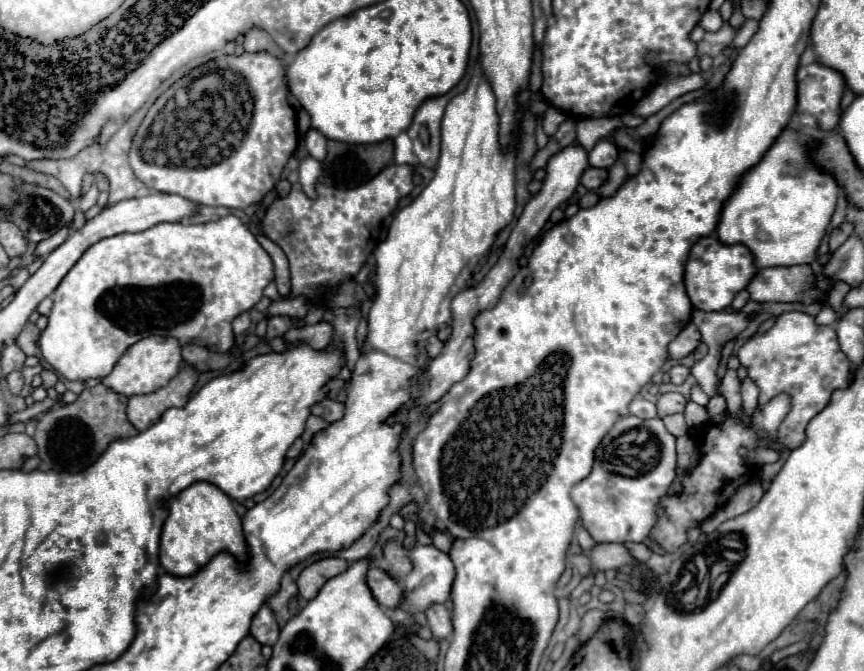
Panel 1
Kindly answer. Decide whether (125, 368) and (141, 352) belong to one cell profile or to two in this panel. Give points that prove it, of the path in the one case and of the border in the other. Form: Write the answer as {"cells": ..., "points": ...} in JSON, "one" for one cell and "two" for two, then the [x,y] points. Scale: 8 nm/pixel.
{"cells":"one","points":[[134,360]]}

